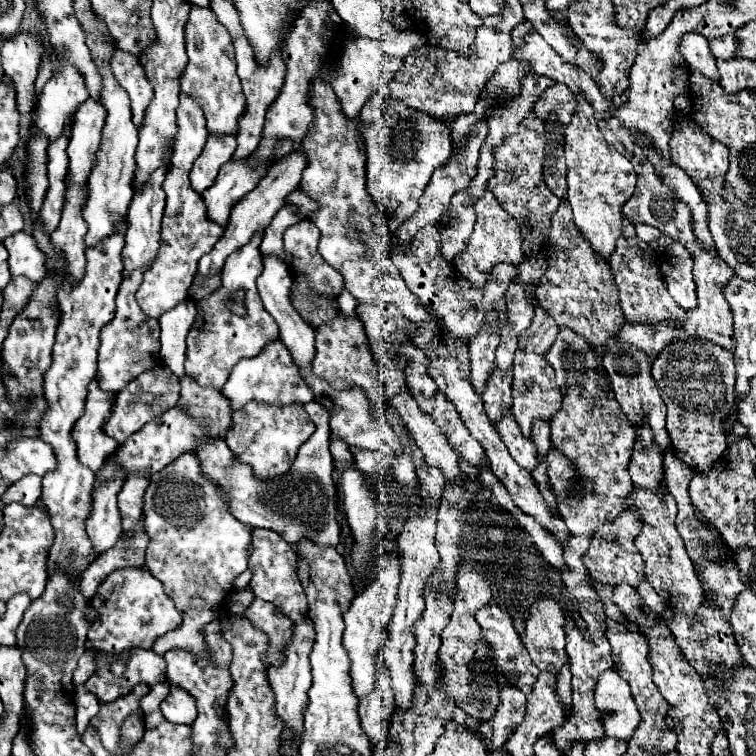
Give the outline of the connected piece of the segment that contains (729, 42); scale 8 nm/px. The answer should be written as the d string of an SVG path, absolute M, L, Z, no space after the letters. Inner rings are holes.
M730 34L730 36L722 36L722 38L716 38L716 40L710 40L710 50L716 58L734 58L736 56L736 50L738 50L738 40Z

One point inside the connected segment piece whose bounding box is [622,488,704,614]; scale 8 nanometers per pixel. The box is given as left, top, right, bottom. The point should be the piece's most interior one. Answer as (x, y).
(667, 566)

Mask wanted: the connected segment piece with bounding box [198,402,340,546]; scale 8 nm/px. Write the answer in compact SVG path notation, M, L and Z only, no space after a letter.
M308 402L304 404L310 420L316 424L316 432L300 446L298 456L294 460L294 464L290 466L290 470L278 478L258 478L254 476L252 466L242 464L236 460L236 456L232 454L232 450L226 446L226 442L216 440L208 446L202 446L198 452L198 460L200 460L200 468L204 478L212 480L220 490L222 490L222 498L230 508L230 514L240 520L242 524L250 526L250 528L266 528L272 530L276 534L282 536L282 540L286 540L290 546L298 544L300 540L310 540L316 546L338 546L340 542L340 526L336 520L338 514L338 498L336 498L336 486L334 486L334 478L332 478L332 454L330 454L330 412L320 404L320 402Z

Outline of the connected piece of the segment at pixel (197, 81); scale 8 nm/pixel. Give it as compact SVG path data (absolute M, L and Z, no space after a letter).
M192 6L186 24L186 54L188 66L182 76L182 92L202 108L208 120L208 132L212 136L236 136L238 118L246 110L246 98L236 74L232 38L228 30L218 22L218 18L214 18L214 12L210 8Z

